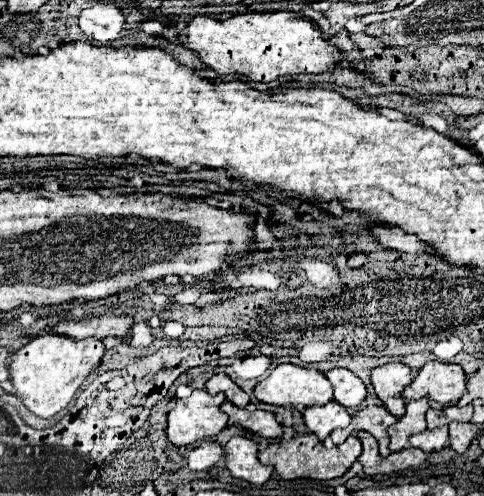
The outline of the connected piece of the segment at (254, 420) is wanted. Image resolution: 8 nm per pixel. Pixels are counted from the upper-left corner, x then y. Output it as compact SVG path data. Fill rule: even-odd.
M223 402L221 410L229 416L229 422L237 428L245 428L245 430L265 436L265 438L279 438L283 434L281 424L275 420L275 416L271 412L237 408L231 402Z

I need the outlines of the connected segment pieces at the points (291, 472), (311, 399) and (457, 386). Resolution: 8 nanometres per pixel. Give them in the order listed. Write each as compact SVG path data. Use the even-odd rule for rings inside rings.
M303 434L303 436L295 436L291 440L279 440L269 444L261 454L259 460L263 464L271 464L275 466L275 472L283 478L283 480L295 480L295 478L311 478L311 480L331 480L337 476L343 476L349 466L359 458L361 454L361 442L357 436L349 436L343 444L333 446L333 448L325 448L315 434Z
M279 364L265 380L255 386L255 398L265 404L297 408L327 404L333 388L323 372L295 364Z
M427 362L403 390L407 400L427 398L437 406L455 406L465 394L465 372L459 364Z

